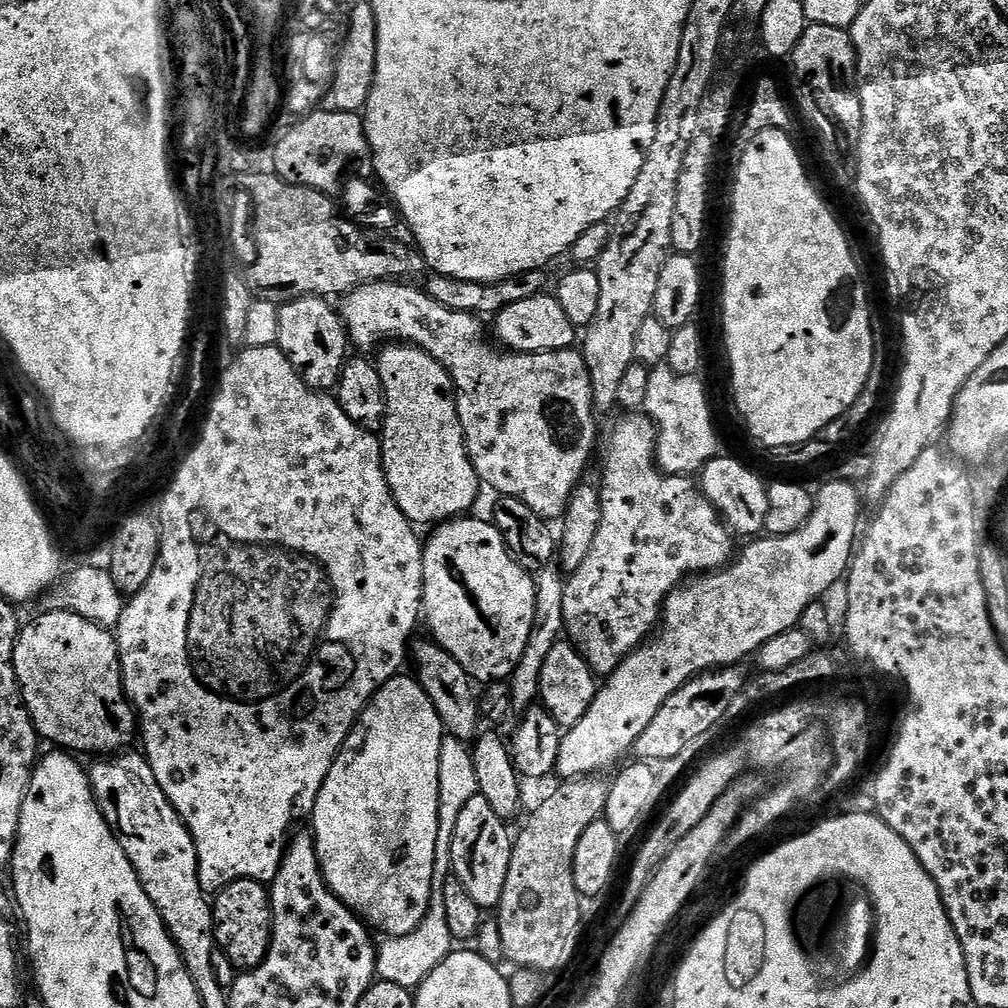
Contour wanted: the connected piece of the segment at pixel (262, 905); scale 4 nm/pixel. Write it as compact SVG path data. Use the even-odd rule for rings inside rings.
M257 880L230 882L215 893L212 912L217 949L224 952L238 970L251 970L258 967L264 961L264 955L268 952L268 943L272 937L272 898L269 889Z

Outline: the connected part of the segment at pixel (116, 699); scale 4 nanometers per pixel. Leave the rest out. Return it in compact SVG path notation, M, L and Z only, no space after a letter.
M41 611L37 620L25 623L21 627L20 634L16 638L16 649L12 655L12 665L16 667L16 683L20 686L22 703L28 709L28 717L32 719L32 725L36 728L41 737L44 736L52 743L52 746L59 746L72 754L80 752L100 752L96 754L116 754L127 749L132 735L138 732L138 717L128 699L124 694L124 678L120 674L120 651L116 648L116 637L109 629L100 627L94 621L88 621L71 611Z

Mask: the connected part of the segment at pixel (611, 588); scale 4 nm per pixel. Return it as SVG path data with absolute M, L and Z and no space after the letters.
M628 414L616 424L612 437L608 440L608 449L604 452L604 473L598 479L600 489L600 510L601 518L598 522L598 532L594 534L594 546L590 546L590 554L586 554L586 562L578 566L578 570L567 577L564 585L564 632L567 639L571 641L584 659L588 661L589 667L596 673L597 677L607 678L612 671L623 662L625 656L629 656L635 648L639 648L653 635L654 629L659 625L664 607L664 599L685 580L705 572L719 570L733 559L732 540L734 536L726 527L716 507L704 497L700 491L700 485L695 479L688 476L669 476L661 472L656 463L656 425L644 414Z

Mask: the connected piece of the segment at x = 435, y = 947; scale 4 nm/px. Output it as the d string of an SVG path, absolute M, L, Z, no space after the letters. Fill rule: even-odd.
M445 735L438 758L438 846L434 846L434 882L430 906L426 910L426 918L422 918L420 925L410 930L410 934L387 937L383 941L385 944L379 945L376 953L376 974L381 981L415 990L454 951L450 925L446 922L442 890L452 876L452 843L454 826L458 826L458 814L462 814L462 806L466 806L470 798L478 795L479 790L478 774L474 774L469 745L465 741Z

